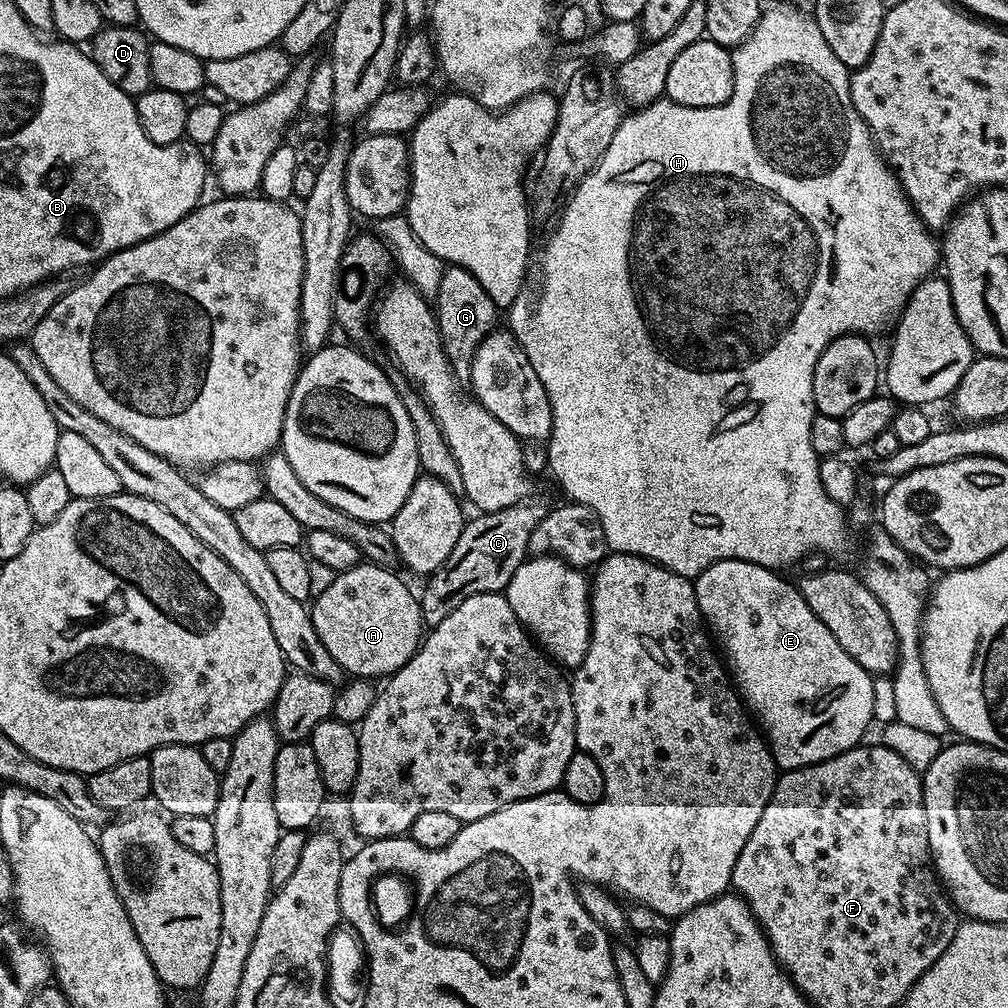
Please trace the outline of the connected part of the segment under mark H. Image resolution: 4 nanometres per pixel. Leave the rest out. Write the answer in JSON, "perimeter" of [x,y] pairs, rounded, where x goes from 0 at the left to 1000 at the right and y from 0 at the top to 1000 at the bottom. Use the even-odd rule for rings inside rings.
{"perimeter":[[[766,8],[766,9],[764,9],[764,10],[763,10],[763,12],[762,12],[762,9],[761,9],[761,11],[759,11],[759,12],[758,12],[758,13],[757,13],[757,15],[755,15],[755,18],[754,18],[754,21],[753,21],[753,22],[751,22],[751,24],[750,24],[750,25],[749,25],[749,26],[748,26],[748,30],[747,30],[747,31],[746,31],[746,32],[745,32],[745,33],[744,33],[744,34],[743,34],[743,36],[742,36],[742,37],[740,37],[740,39],[739,39],[739,40],[738,40],[738,41],[737,41],[737,42],[735,42],[735,44],[734,44],[734,45],[733,45],[733,46],[731,46],[731,48],[729,48],[729,49],[728,49],[728,51],[727,51],[727,52],[726,52],[726,64],[727,64],[727,65],[728,65],[728,89],[727,89],[727,90],[726,90],[726,95],[725,95],[725,96],[724,96],[724,97],[723,97],[723,99],[721,99],[721,101],[720,101],[720,102],[719,102],[719,103],[717,103],[717,104],[716,104],[716,105],[708,105],[708,106],[707,106],[707,107],[686,107],[686,106],[685,106],[685,105],[677,105],[677,104],[676,104],[676,103],[671,103],[671,102],[669,102],[669,100],[667,100],[667,99],[665,99],[665,98],[662,98],[662,97],[656,97],[656,98],[654,98],[654,99],[651,99],[651,100],[649,100],[649,102],[647,102],[647,103],[641,103],[641,104],[639,104],[639,106],[638,106],[638,107],[636,107],[636,108],[634,108],[634,109],[631,109],[631,110],[628,110],[628,111],[627,111],[627,112],[626,112],[626,113],[623,113],[623,114],[620,114],[620,117],[619,117],[619,119],[618,119],[618,121],[617,121],[617,122],[615,122],[615,124],[614,124],[614,125],[613,125],[613,129],[612,129],[612,130],[611,130],[611,132],[610,132],[610,133],[609,133],[609,141],[605,141],[605,145],[604,145],[604,146],[603,146],[603,148],[602,148],[602,149],[601,149],[601,153],[597,153],[597,157],[596,157],[596,158],[595,158],[595,160],[593,160],[593,162],[592,162],[592,163],[591,163],[591,165],[590,165],[590,167],[588,167],[588,169],[587,169],[587,172],[585,172],[585,174],[584,174],[584,175],[582,175],[582,177],[580,177],[580,179],[579,179],[579,180],[578,180],[578,181],[576,181],[576,183],[572,183],[572,185],[571,185],[571,187],[570,187],[570,188],[569,188],[569,189],[568,189],[568,190],[567,190],[567,193],[566,193],[566,194],[564,194],[564,195],[563,195],[563,197],[563,197],[563,199],[562,199],[562,201],[561,201],[561,203],[560,203],[560,205],[559,205],[559,207],[558,207],[558,209],[557,209],[557,210],[556,210],[556,211],[555,211],[555,214],[554,214],[554,217],[553,217],[553,218],[552,218],[552,219],[551,219],[551,221],[552,221],[552,220],[553,220],[553,222],[552,222],[552,227],[550,227],[550,228],[549,228],[549,230],[548,230],[548,235],[546,235],[546,236],[545,236],[545,238],[544,238],[544,239],[542,239],[542,240],[541,240],[541,242],[540,242],[540,255],[538,255],[538,256],[537,256],[537,258],[536,258],[536,266],[537,266],[537,268],[538,268],[538,269],[540,269],[540,283],[538,283],[538,284],[537,284],[537,286],[536,286],[536,295],[534,295],[534,296],[533,296],[533,298],[532,298],[532,313],[528,313],[528,314],[526,314],[526,315],[525,315],[525,317],[524,317],[524,318],[522,318],[522,319],[521,319],[521,321],[520,321],[520,329],[521,329],[521,331],[522,331],[522,332],[524,332],[524,333],[532,333],[532,349],[531,349],[531,348],[530,348],[530,360],[531,360],[531,362],[532,362],[532,370],[533,370],[533,371],[534,371],[534,375],[535,375],[535,376],[536,376],[536,378],[537,378],[537,379],[538,379],[538,383],[542,383],[542,391],[543,391],[543,392],[544,392],[544,394],[545,394],[545,395],[546,395],[546,407],[547,407],[547,408],[548,408],[548,429],[547,429],[547,431],[545,431],[545,433],[544,433],[544,435],[543,435],[543,438],[542,438],[542,443],[543,443],[543,445],[544,445],[544,462],[543,462],[543,467],[544,467],[544,468],[545,468],[545,469],[547,469],[547,468],[548,468],[548,472],[549,472],[549,474],[550,474],[550,475],[552,475],[552,476],[553,476],[553,478],[554,478],[554,479],[556,479],[556,484],[557,484],[557,486],[558,486],[558,487],[560,487],[560,488],[561,488],[561,490],[562,490],[562,491],[563,491],[563,492],[561,492],[561,493],[563,493],[563,495],[563,495],[563,496],[564,496],[564,497],[566,497],[566,499],[569,499],[569,500],[576,500],[576,501],[577,501],[577,502],[585,502],[585,506],[589,506],[589,510],[593,510],[593,518],[597,518],[597,527],[599,527],[599,528],[600,528],[600,530],[601,530],[601,538],[602,538],[602,539],[603,539],[603,543],[604,543],[604,545],[606,545],[606,547],[607,547],[607,548],[620,548],[620,549],[621,549],[621,550],[625,550],[625,551],[626,551],[626,552],[636,552],[636,554],[638,554],[638,556],[645,556],[645,557],[647,557],[647,559],[649,559],[649,560],[656,560],[656,562],[658,562],[658,563],[659,563],[659,563],[660,563],[660,564],[661,564],[661,565],[665,565],[665,566],[666,566],[666,567],[671,567],[671,568],[673,568],[673,570],[674,570],[674,571],[681,571],[681,572],[684,572],[684,573],[689,573],[689,572],[691,572],[691,571],[693,571],[693,570],[694,570],[694,567],[695,567],[695,566],[696,566],[696,565],[700,565],[700,564],[701,564],[701,563],[703,563],[703,562],[705,562],[705,561],[706,561],[706,560],[707,560],[707,559],[708,559],[708,558],[716,558],[716,557],[717,557],[717,556],[739,556],[739,557],[740,557],[740,558],[748,558],[748,559],[749,559],[749,560],[751,560],[751,561],[752,561],[752,562],[756,562],[756,563],[757,563],[757,563],[765,563],[765,564],[767,564],[767,565],[778,565],[778,563],[780,563],[780,562],[781,562],[781,560],[790,560],[790,559],[792,559],[792,558],[793,558],[793,556],[794,556],[794,555],[796,555],[796,554],[797,554],[797,552],[802,552],[802,551],[804,551],[804,550],[805,550],[805,548],[810,548],[810,547],[813,547],[813,548],[829,548],[829,547],[831,547],[831,546],[832,546],[832,544],[833,544],[833,543],[835,543],[835,542],[836,542],[836,540],[837,540],[837,539],[839,539],[839,538],[840,538],[840,536],[841,536],[841,524],[842,524],[842,525],[843,525],[843,516],[842,516],[842,513],[841,513],[841,512],[840,512],[840,511],[839,511],[839,508],[838,508],[838,505],[837,505],[837,504],[836,504],[836,503],[835,503],[835,501],[834,501],[834,500],[832,500],[832,499],[831,499],[831,498],[827,498],[827,494],[823,494],[823,493],[822,493],[822,492],[821,492],[821,491],[820,491],[820,490],[819,490],[819,486],[815,486],[815,474],[814,474],[814,473],[813,473],[813,458],[814,458],[814,453],[813,453],[813,452],[811,452],[811,451],[810,451],[810,447],[809,447],[809,446],[808,446],[808,442],[804,442],[804,419],[805,419],[805,418],[806,418],[806,417],[807,417],[807,416],[808,416],[808,414],[809,414],[809,413],[811,413],[811,412],[812,412],[812,410],[811,410],[811,408],[810,408],[810,400],[809,400],[809,399],[808,399],[808,363],[812,363],[812,355],[813,355],[813,354],[813,354],[813,352],[814,352],[814,351],[815,351],[815,347],[819,347],[819,343],[823,343],[823,339],[827,339],[827,338],[828,338],[828,337],[830,337],[830,335],[832,335],[832,334],[833,334],[833,333],[843,333],[843,332],[846,332],[846,331],[856,331],[856,332],[858,332],[858,333],[860,333],[860,334],[862,334],[862,335],[865,335],[865,334],[868,334],[868,332],[867,332],[867,331],[868,331],[868,329],[873,329],[873,328],[875,328],[875,327],[876,327],[876,325],[877,325],[877,324],[879,324],[879,323],[880,323],[880,321],[881,321],[881,320],[882,320],[882,321],[881,321],[881,324],[882,324],[882,322],[884,322],[884,321],[885,321],[885,320],[886,320],[886,318],[888,318],[888,317],[889,317],[889,316],[890,316],[890,314],[892,314],[892,313],[893,313],[893,311],[894,311],[894,310],[896,310],[896,309],[897,309],[897,303],[898,303],[898,302],[900,302],[900,300],[901,300],[901,298],[902,298],[902,296],[904,296],[904,294],[905,294],[905,289],[907,289],[907,288],[908,288],[908,286],[909,286],[909,285],[910,285],[910,284],[912,284],[912,282],[913,282],[913,280],[914,280],[914,279],[915,279],[915,278],[920,278],[920,277],[922,277],[922,275],[924,275],[924,274],[925,274],[925,273],[926,273],[926,271],[928,271],[928,270],[925,270],[925,269],[927,269],[927,268],[928,268],[928,266],[929,266],[929,262],[930,262],[930,266],[931,266],[931,259],[932,259],[932,258],[933,258],[933,257],[934,257],[934,254],[935,254],[935,250],[934,250],[934,247],[933,247],[933,246],[932,246],[932,245],[931,245],[931,238],[930,238],[930,235],[929,235],[929,238],[928,238],[928,236],[927,236],[927,235],[925,235],[925,234],[928,234],[928,233],[926,233],[926,231],[925,231],[925,230],[924,230],[924,229],[923,229],[923,227],[922,227],[922,226],[920,226],[920,225],[919,225],[919,224],[918,224],[918,223],[917,223],[917,222],[916,222],[916,221],[915,221],[915,220],[914,220],[914,218],[913,218],[913,214],[912,214],[912,213],[911,213],[911,212],[910,212],[910,211],[909,211],[909,210],[906,210],[906,209],[905,209],[905,201],[904,201],[904,200],[903,200],[903,199],[901,199],[901,197],[900,197],[900,196],[899,196],[899,192],[898,192],[898,191],[897,191],[897,189],[896,189],[896,188],[895,188],[895,185],[894,185],[894,184],[893,184],[893,182],[892,182],[892,181],[891,181],[891,177],[890,177],[890,176],[889,176],[889,175],[888,175],[888,174],[887,174],[887,172],[885,172],[885,169],[884,169],[884,167],[882,167],[882,165],[881,165],[881,163],[880,163],[880,161],[879,161],[879,160],[877,160],[877,157],[876,157],[876,155],[874,155],[874,153],[873,153],[873,150],[871,150],[871,148],[869,148],[869,140],[868,140],[868,139],[866,139],[866,138],[865,138],[865,134],[864,134],[864,133],[863,133],[863,129],[862,129],[862,128],[861,128],[861,126],[860,126],[860,125],[859,125],[859,121],[858,121],[858,120],[857,120],[857,119],[856,119],[856,117],[855,117],[855,116],[854,116],[854,115],[853,115],[853,114],[852,114],[852,113],[851,113],[851,109],[850,109],[850,108],[849,108],[849,106],[848,106],[848,105],[847,105],[847,101],[846,101],[846,100],[845,100],[845,94],[844,94],[844,93],[843,93],[843,69],[842,69],[842,68],[841,68],[841,66],[840,66],[840,65],[839,65],[839,64],[837,64],[837,63],[836,63],[836,63],[835,63],[835,62],[831,62],[831,58],[827,58],[827,50],[823,50],[823,46],[819,46],[819,38],[815,38],[815,30],[812,30],[812,22],[811,22],[811,21],[810,21],[810,19],[809,19],[809,18],[807,18],[807,17],[806,17],[806,16],[805,16],[805,15],[803,15],[803,13],[802,13],[802,16],[801,16],[801,14],[800,14],[800,13],[798,13],[798,12],[793,12],[793,10],[792,10],[792,9],[790,9],[790,8]]]}

